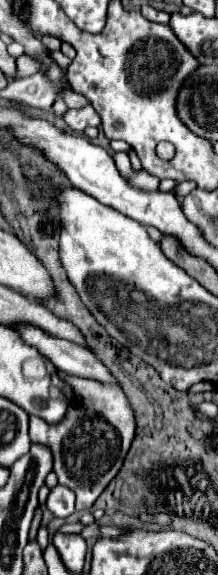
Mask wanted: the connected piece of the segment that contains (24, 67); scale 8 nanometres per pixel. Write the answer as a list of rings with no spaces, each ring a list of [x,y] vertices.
[[[26,55],[18,57],[16,59],[16,79],[18,77],[28,77],[28,75],[34,75],[38,71],[38,67],[34,67],[32,59],[28,59]]]

